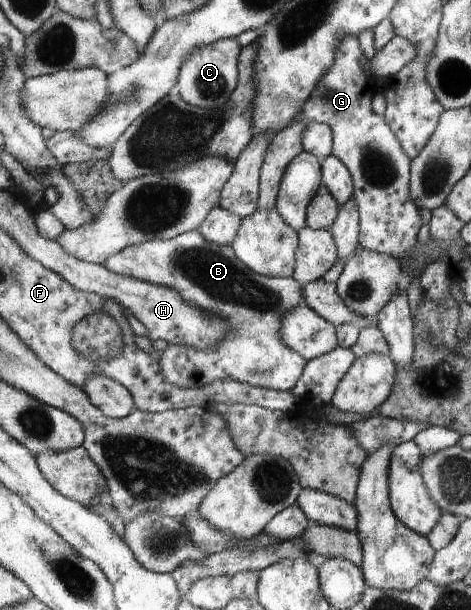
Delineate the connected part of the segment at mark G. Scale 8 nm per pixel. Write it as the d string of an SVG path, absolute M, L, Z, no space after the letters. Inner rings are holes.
M348 35L348 37L344 37L342 41L340 41L340 45L338 47L338 53L336 53L336 61L334 65L332 65L332 69L324 75L322 81L316 85L316 90L313 92L313 95L306 103L304 103L304 107L300 109L299 115L296 115L296 119L292 121L292 123L288 123L292 125L293 123L298 122L318 122L326 125L330 125L330 129L332 129L333 135L333 150L332 155L336 155L338 159L343 160L344 165L348 166L348 169L352 173L352 177L355 180L355 193L353 194L354 201L356 201L356 205L359 207L360 219L361 219L361 230L360 230L360 241L359 243L366 249L371 249L372 251L378 251L378 253L382 253L382 255L390 255L393 260L399 260L400 264L410 263L408 267L412 267L413 263L416 263L418 259L414 259L416 257L416 247L418 247L418 233L420 233L420 229L422 229L423 225L423 215L421 214L420 208L416 203L414 203L414 199L412 199L411 194L411 156L404 151L400 140L396 137L394 131L392 131L391 125L385 119L385 116L380 115L375 111L374 98L376 94L380 93L381 82L376 80L373 76L368 75L366 72L366 62L368 61L367 56L364 55L363 48L360 45L359 37L352 37L352 35Z

